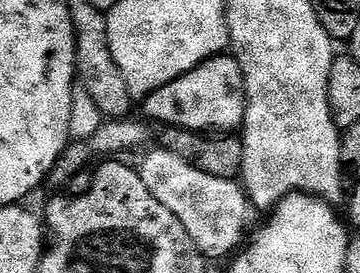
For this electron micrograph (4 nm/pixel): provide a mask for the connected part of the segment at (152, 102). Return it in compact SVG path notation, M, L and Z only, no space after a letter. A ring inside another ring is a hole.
M223 53L207 59L188 74L145 96L143 103L143 118L149 122L162 122L167 127L185 131L232 133L245 124L246 77L238 59Z

